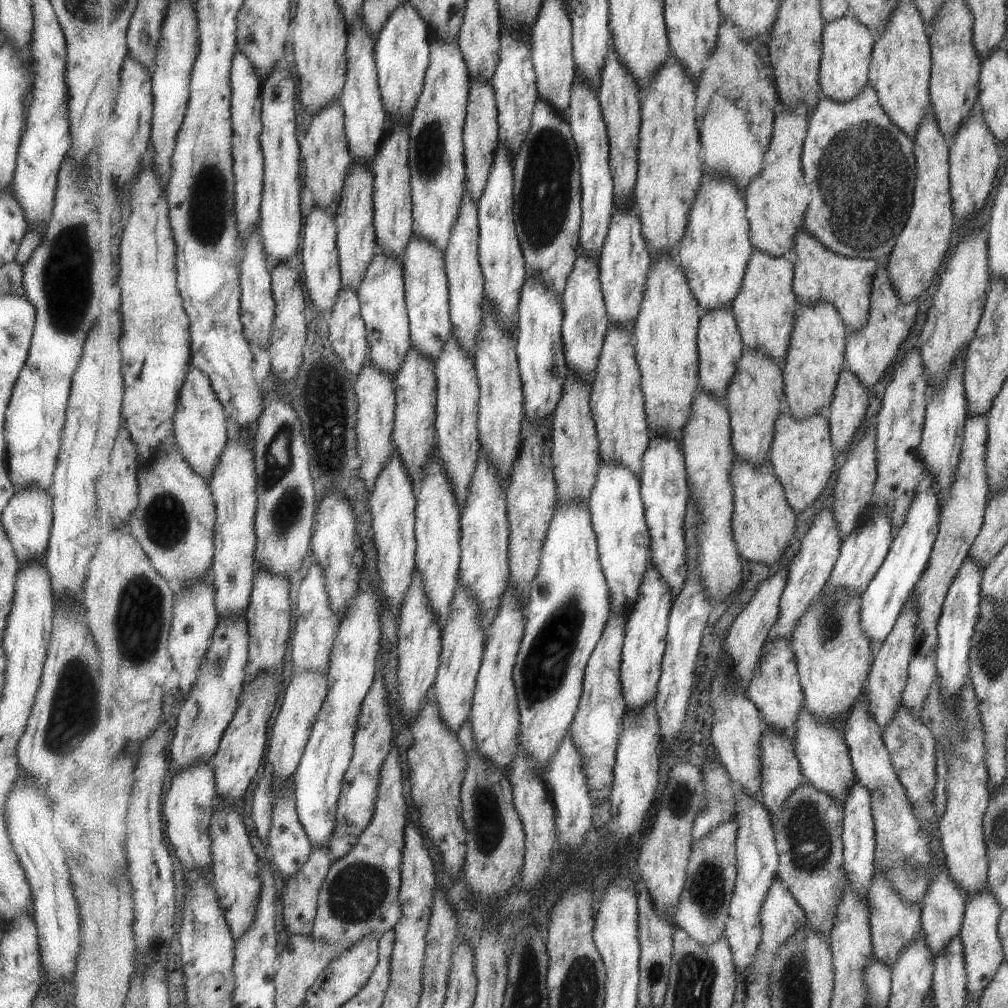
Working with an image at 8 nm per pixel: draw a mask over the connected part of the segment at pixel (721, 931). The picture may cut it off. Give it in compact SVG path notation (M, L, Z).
M737 818L718 826L705 839L693 845L688 865L688 879L678 904L675 924L686 930L699 944L712 945L726 936L730 920L730 904L734 898L738 880L738 832Z

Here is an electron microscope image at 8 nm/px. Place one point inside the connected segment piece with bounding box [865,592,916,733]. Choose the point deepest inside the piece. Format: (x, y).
(883, 690)

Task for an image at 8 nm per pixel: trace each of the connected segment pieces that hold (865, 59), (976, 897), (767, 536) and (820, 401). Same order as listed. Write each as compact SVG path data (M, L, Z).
M853 16L826 23L820 72L824 95L840 103L849 103L862 95L870 84L870 66L875 47L874 34Z
M987 888L971 896L965 894L964 915L958 932L958 940L963 949L966 1000L973 1003L978 1002L985 987L991 982L995 971L1003 961L1001 943L996 929L998 916L999 907Z
M737 458L732 471L734 484L734 535L738 551L746 561L756 561L771 567L783 558L797 532L796 510L788 503L784 486L772 468L771 462L755 469L751 463Z
M832 304L799 305L790 350L783 366L786 410L796 419L804 421L828 413L845 368L848 335L840 312Z

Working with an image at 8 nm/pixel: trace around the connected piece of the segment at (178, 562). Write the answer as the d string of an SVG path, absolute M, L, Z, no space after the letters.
M178 444L161 461L142 466L138 474L140 501L129 531L150 556L158 573L170 583L199 581L214 564L218 512L209 482L185 460Z

